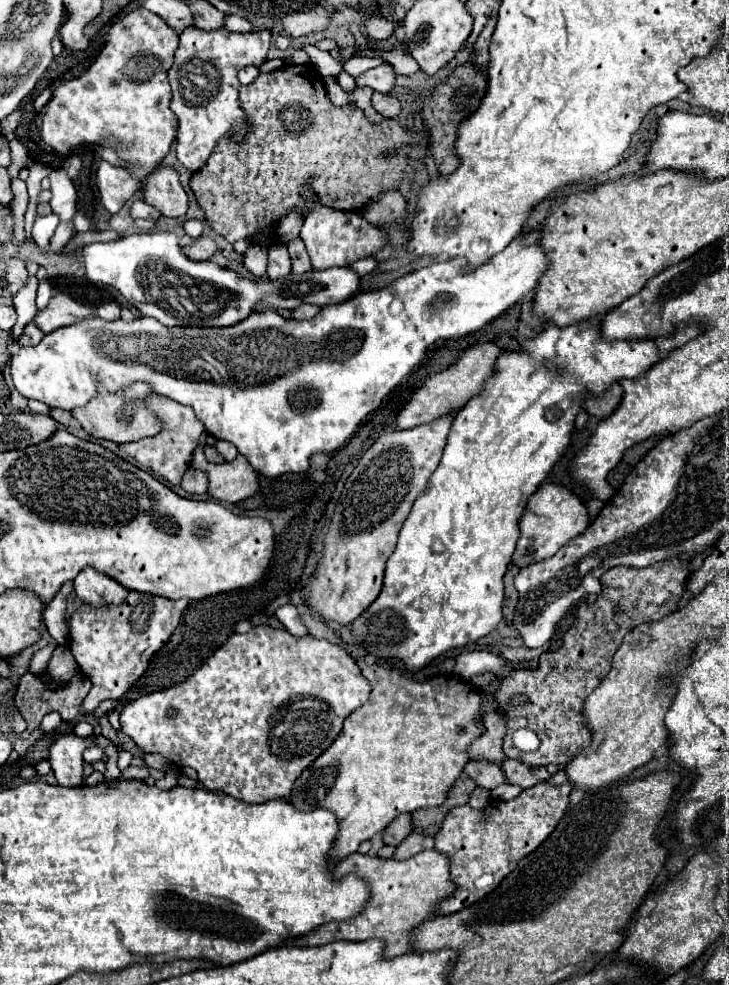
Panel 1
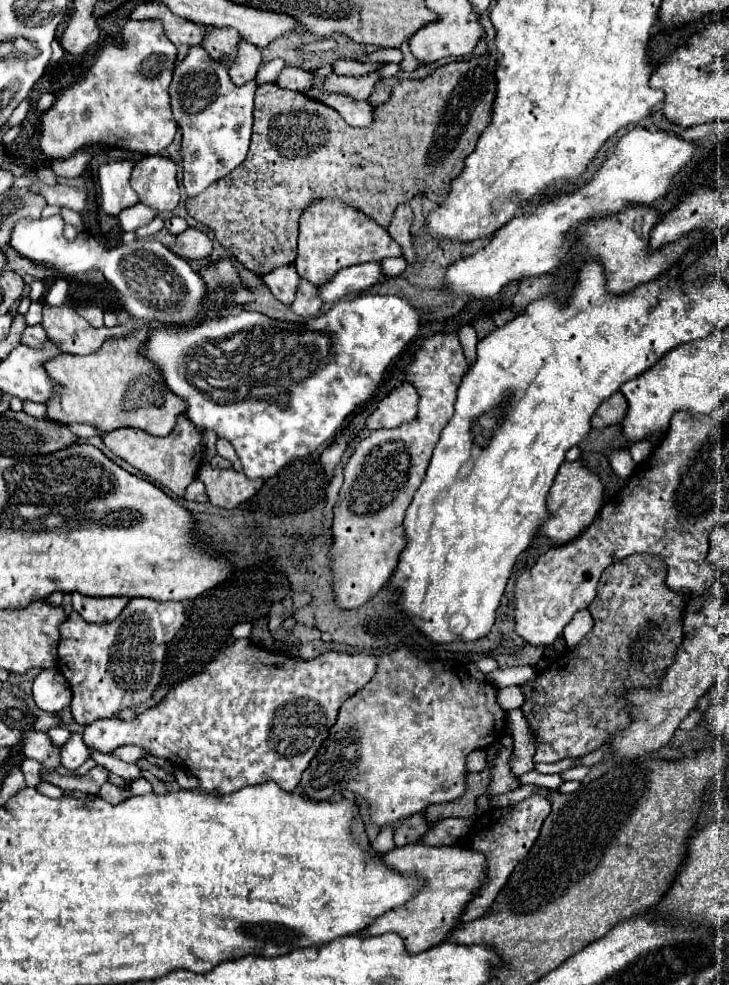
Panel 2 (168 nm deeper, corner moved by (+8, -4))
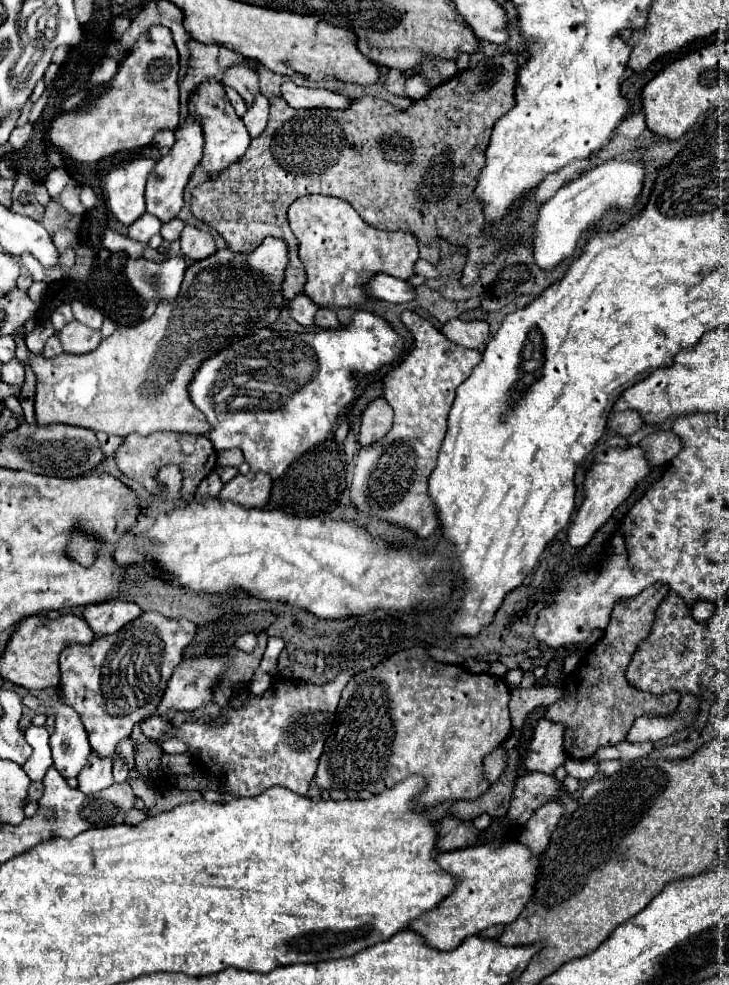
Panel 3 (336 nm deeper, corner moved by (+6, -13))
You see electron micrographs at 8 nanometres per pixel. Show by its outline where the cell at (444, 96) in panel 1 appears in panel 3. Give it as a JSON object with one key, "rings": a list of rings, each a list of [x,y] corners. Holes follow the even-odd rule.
{"rings":[[[505,53],[497,57],[481,59],[473,69],[465,69],[445,83],[431,89],[425,99],[413,101],[405,111],[395,109],[391,103],[377,97],[361,97],[351,103],[347,111],[329,109],[293,109],[283,97],[269,97],[271,113],[265,131],[251,141],[247,153],[229,171],[197,185],[193,189],[191,213],[211,225],[235,253],[251,253],[263,243],[265,237],[279,237],[287,243],[289,265],[281,283],[285,299],[303,293],[305,271],[297,255],[297,241],[287,223],[289,205],[311,193],[341,197],[353,205],[361,219],[375,229],[385,231],[409,231],[419,241],[431,243],[435,235],[445,237],[451,243],[461,243],[469,249],[469,261],[465,265],[465,283],[471,285],[479,277],[479,267],[489,263],[503,247],[487,237],[481,205],[475,201],[473,189],[477,175],[485,165],[485,149],[489,145],[491,129],[513,107],[513,81],[517,79],[517,67],[525,63],[525,55]]]}

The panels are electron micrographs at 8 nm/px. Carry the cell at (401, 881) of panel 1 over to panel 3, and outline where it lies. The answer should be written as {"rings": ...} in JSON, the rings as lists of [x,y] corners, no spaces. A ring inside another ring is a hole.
{"rings":[[[497,839],[493,843],[487,845],[475,845],[475,847],[465,847],[465,849],[455,849],[455,851],[445,851],[437,855],[437,863],[439,867],[443,867],[449,875],[453,875],[457,879],[455,889],[433,909],[425,911],[423,915],[419,915],[417,919],[413,919],[409,923],[409,931],[417,933],[425,945],[437,949],[437,951],[451,951],[455,949],[461,941],[465,941],[471,935],[477,935],[479,931],[493,927],[497,923],[511,923],[513,919],[517,919],[517,915],[521,913],[521,907],[525,905],[525,899],[529,899],[531,891],[533,891],[533,879],[537,875],[537,859],[535,855],[529,853],[529,849],[517,841],[509,841],[509,839]]]}

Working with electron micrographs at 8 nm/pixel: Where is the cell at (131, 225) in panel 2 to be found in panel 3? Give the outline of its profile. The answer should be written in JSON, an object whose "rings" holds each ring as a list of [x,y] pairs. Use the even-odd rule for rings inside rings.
{"rings":[[[145,213],[145,215],[141,215],[135,223],[129,225],[129,239],[147,245],[149,239],[151,239],[155,233],[159,233],[161,225],[163,225],[163,223],[161,223],[157,217]]]}

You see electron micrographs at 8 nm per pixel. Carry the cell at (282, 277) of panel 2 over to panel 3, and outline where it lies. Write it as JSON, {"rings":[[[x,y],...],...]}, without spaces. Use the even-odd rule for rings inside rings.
{"rings":[[[303,293],[295,295],[291,301],[289,301],[289,313],[291,317],[301,323],[301,325],[313,325],[313,317],[315,317],[315,311],[319,307],[309,299],[305,297]]]}

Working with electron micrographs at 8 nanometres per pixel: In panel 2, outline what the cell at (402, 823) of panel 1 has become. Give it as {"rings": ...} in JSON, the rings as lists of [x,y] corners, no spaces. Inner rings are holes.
{"rings":[[[413,814],[407,820],[401,822],[395,830],[395,846],[405,846],[411,842],[419,842],[427,832],[431,830],[431,824],[427,822],[425,814]]]}

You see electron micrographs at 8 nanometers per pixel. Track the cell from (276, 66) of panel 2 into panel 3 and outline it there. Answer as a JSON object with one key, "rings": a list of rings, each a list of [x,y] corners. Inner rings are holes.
{"rings":[[[257,93],[255,99],[253,99],[253,105],[243,115],[243,121],[245,121],[245,127],[247,127],[249,135],[251,137],[257,137],[265,129],[267,119],[269,119],[269,103],[267,103],[267,97],[263,93]]]}

